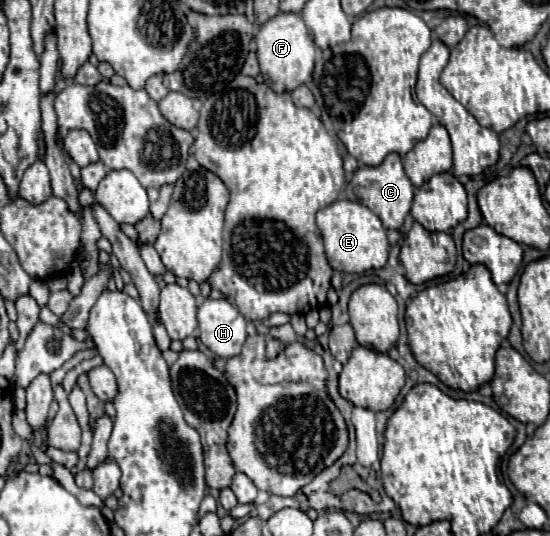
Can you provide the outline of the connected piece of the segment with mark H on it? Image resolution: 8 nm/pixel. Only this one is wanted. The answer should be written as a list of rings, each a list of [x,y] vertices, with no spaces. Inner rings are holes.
[[[206,298],[198,308],[198,338],[200,342],[222,360],[238,356],[246,338],[246,318],[228,302]]]

